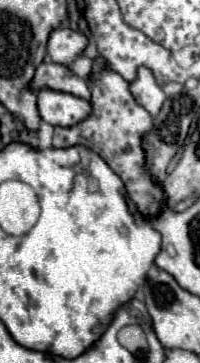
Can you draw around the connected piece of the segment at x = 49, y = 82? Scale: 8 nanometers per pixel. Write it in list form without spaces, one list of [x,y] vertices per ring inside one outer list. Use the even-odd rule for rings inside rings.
[[[42,62],[36,68],[36,76],[32,80],[32,90],[40,88],[52,88],[60,92],[68,92],[74,96],[80,96],[84,100],[90,100],[90,86],[86,80],[78,78],[68,66],[54,64],[54,62]]]

